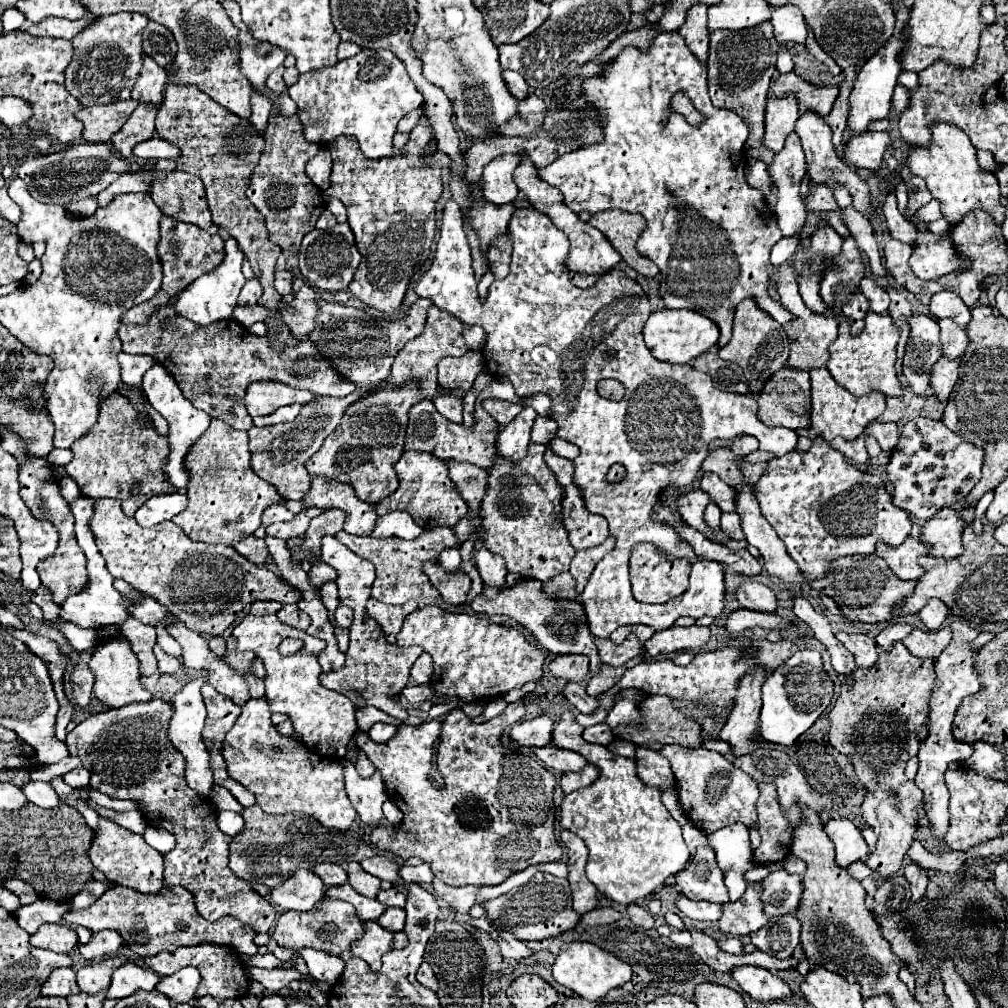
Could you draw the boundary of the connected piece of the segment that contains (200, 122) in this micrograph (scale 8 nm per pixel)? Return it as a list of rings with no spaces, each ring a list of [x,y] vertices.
[[[168,83],[164,91],[164,101],[156,115],[156,135],[170,143],[178,143],[182,155],[176,161],[156,161],[152,171],[154,177],[162,179],[164,175],[178,169],[190,175],[198,175],[204,181],[212,221],[226,229],[248,257],[252,271],[264,289],[260,303],[264,307],[276,307],[280,293],[274,289],[274,265],[282,249],[268,239],[264,217],[260,217],[260,211],[256,211],[256,207],[252,207],[250,199],[246,197],[250,175],[260,161],[260,151],[264,151],[264,135],[256,131],[248,119],[240,119],[222,105],[214,103],[208,95],[198,91],[198,87],[182,87],[176,83]]]

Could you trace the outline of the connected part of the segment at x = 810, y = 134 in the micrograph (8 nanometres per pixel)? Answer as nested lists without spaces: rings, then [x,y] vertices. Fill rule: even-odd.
[[[804,111],[800,115],[800,119],[796,121],[796,133],[802,139],[802,147],[806,153],[806,161],[808,161],[808,175],[812,183],[828,183],[830,187],[834,185],[846,185],[848,191],[852,193],[854,199],[854,209],[860,211],[864,217],[876,215],[878,213],[878,205],[872,203],[872,195],[868,189],[868,183],[864,179],[860,179],[848,165],[844,165],[844,161],[836,155],[836,149],[832,145],[832,131],[826,123],[826,119],[822,115],[812,115],[812,111]]]

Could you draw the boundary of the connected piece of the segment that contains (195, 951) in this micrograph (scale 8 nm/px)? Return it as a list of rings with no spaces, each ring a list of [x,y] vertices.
[[[200,943],[196,947],[180,947],[180,949],[172,951],[172,953],[160,953],[160,955],[148,957],[144,961],[158,975],[172,975],[172,973],[176,973],[176,971],[180,971],[182,967],[188,967],[188,965],[198,967],[200,975],[202,975],[202,981],[198,985],[196,997],[200,997],[200,995],[212,995],[218,1001],[224,1001],[224,999],[230,999],[230,997],[242,997],[242,995],[246,995],[248,985],[250,985],[248,975],[246,975],[246,967],[244,967],[240,955],[232,947],[224,947],[224,945]]]

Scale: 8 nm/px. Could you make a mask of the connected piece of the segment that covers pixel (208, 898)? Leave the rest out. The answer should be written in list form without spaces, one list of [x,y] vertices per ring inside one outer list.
[[[162,699],[90,715],[66,737],[66,745],[72,753],[68,763],[70,767],[84,767],[92,773],[90,787],[116,799],[142,801],[146,823],[176,835],[176,849],[166,853],[164,881],[166,885],[182,885],[194,893],[198,913],[204,919],[216,921],[224,915],[232,915],[258,933],[268,933],[276,921],[276,909],[230,871],[228,847],[232,837],[218,829],[218,813],[212,801],[208,797],[204,801],[202,795],[196,795],[196,791],[188,787],[184,779],[184,757],[172,749],[172,741],[168,739],[170,719],[172,705]]]

